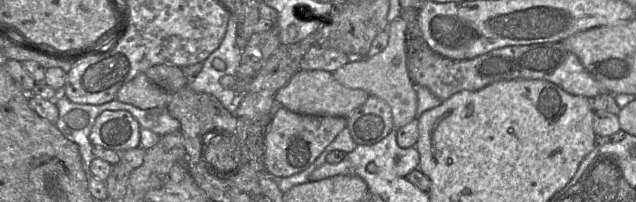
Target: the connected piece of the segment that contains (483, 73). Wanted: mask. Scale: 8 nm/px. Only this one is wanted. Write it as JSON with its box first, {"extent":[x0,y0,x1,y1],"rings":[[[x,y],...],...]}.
{"extent":[407,41,604,101],"rings":[[[561,41],[511,45],[489,51],[473,59],[453,60],[423,46],[407,56],[409,77],[415,85],[428,88],[444,101],[460,91],[477,91],[492,83],[514,79],[546,80],[571,95],[588,99],[604,93],[602,85],[586,70],[579,58]]]}

